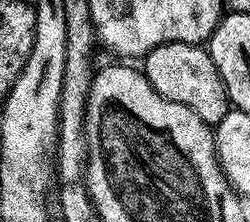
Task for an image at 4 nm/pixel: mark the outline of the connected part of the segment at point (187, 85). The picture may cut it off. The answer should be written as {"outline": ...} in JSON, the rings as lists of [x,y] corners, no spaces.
{"outline":[[[171,42],[161,44],[157,48],[152,48],[143,58],[143,71],[163,94],[171,102],[179,102],[179,106],[187,106],[204,124],[215,126],[227,118],[231,110],[227,86],[223,84],[223,78],[215,66],[215,62],[209,57],[208,51],[199,44],[184,44],[183,42]]]}

